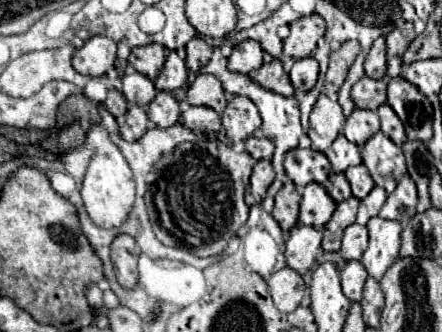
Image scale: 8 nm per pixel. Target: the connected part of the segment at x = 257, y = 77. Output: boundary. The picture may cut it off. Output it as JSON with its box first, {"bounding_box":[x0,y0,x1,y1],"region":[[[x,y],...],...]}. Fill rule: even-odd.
{"bounding_box":[250,60,294,96],"region":[[[272,60],[270,64],[262,64],[262,68],[254,70],[250,74],[250,78],[258,86],[262,86],[262,88],[266,88],[270,92],[276,92],[280,96],[294,96],[294,88],[290,84],[290,78],[282,70],[282,64],[278,60]]]}

